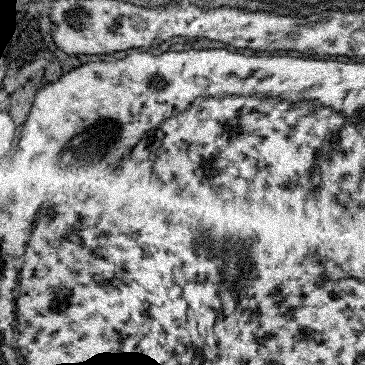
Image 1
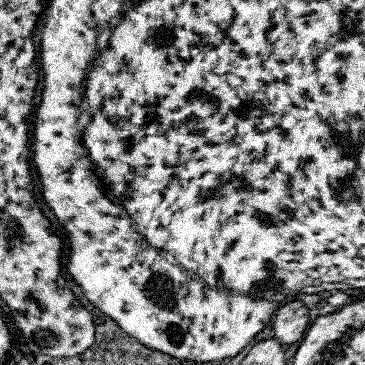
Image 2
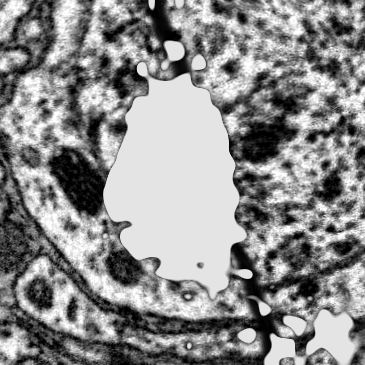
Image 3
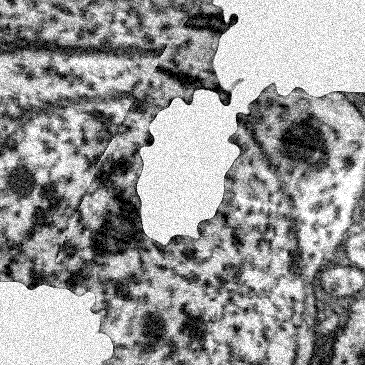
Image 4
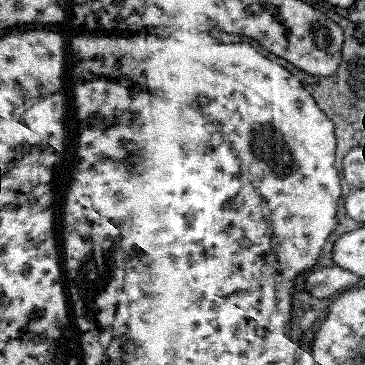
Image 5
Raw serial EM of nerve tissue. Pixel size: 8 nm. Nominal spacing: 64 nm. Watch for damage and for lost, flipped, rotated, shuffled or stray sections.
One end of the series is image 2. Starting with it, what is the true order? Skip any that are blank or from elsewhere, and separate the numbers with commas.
2, 4, 5, 1, 3

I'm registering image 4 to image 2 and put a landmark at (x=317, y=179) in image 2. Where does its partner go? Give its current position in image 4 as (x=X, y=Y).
(x=185, y=300)

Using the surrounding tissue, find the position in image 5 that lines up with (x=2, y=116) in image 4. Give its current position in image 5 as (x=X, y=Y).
(x=16, y=96)

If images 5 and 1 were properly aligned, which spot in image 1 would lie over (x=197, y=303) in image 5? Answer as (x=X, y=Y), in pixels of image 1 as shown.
(x=127, y=281)

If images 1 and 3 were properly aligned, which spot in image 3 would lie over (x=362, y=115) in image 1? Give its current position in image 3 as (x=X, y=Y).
(x=308, y=288)

